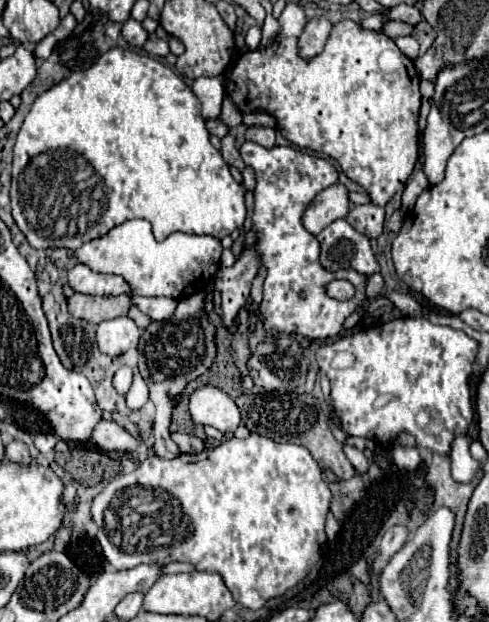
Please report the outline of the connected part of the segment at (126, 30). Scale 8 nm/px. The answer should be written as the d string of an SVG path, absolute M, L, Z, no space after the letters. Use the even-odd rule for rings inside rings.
M128 20L124 26L122 26L122 36L128 40L130 46L136 46L136 48L142 48L146 38L148 38L148 32L142 28L140 22L136 20Z

